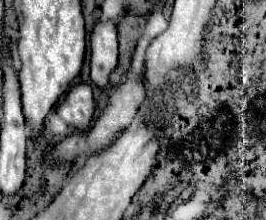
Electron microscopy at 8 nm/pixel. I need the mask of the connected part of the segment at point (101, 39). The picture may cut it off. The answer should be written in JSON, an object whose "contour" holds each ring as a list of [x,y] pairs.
{"contour":[[[97,21],[91,33],[91,81],[101,89],[107,87],[109,73],[117,67],[119,47],[113,21]]]}

